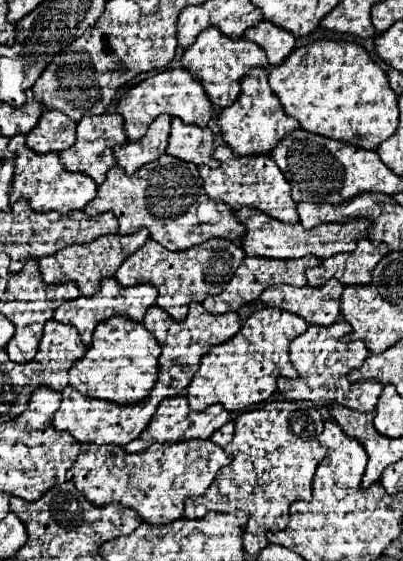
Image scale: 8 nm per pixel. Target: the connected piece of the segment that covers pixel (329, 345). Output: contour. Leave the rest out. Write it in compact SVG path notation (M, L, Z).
M340 319L332 327L312 327L308 325L304 335L298 335L290 343L290 359L296 371L300 373L298 379L278 379L278 391L286 393L286 399L306 399L314 401L316 405L344 405L360 413L368 413L376 409L376 401L382 393L382 383L350 383L348 371L356 369L368 357L368 349L362 341L344 341L342 337L348 335L352 329L344 319Z

